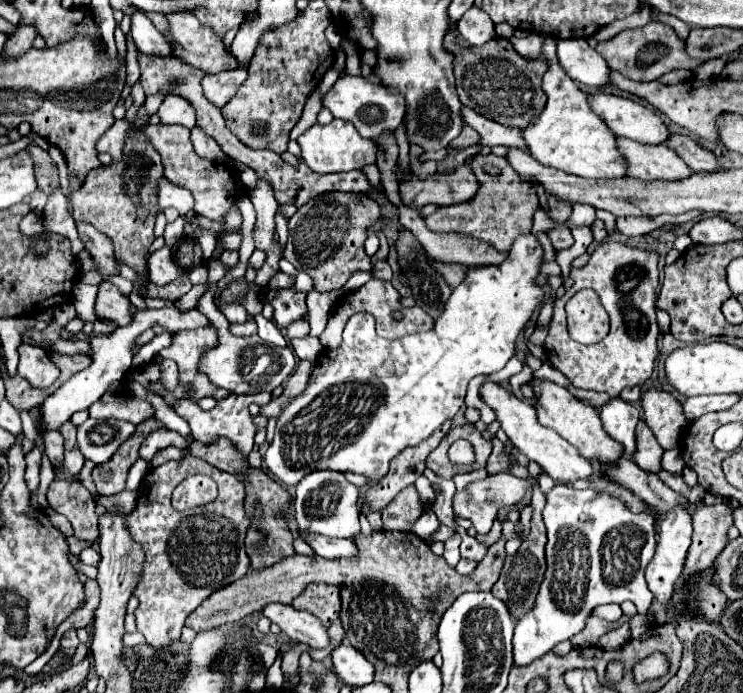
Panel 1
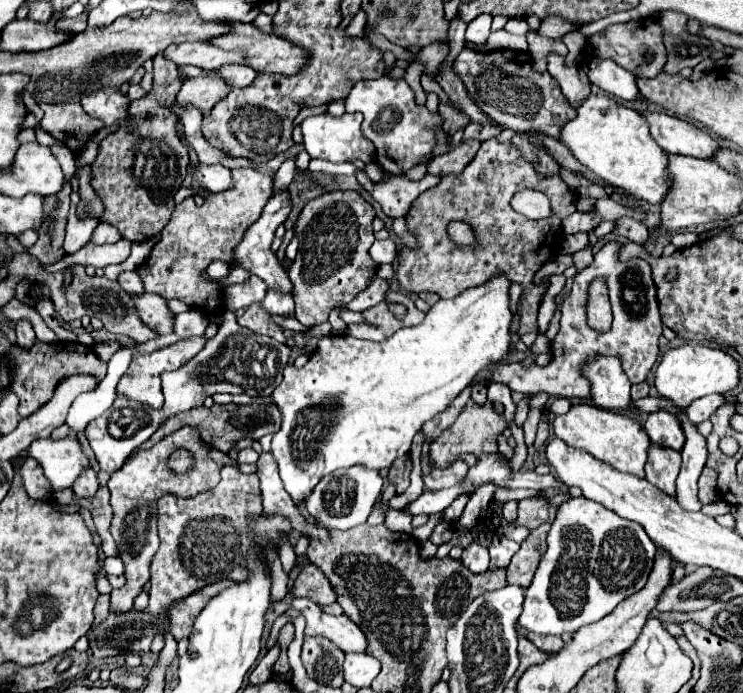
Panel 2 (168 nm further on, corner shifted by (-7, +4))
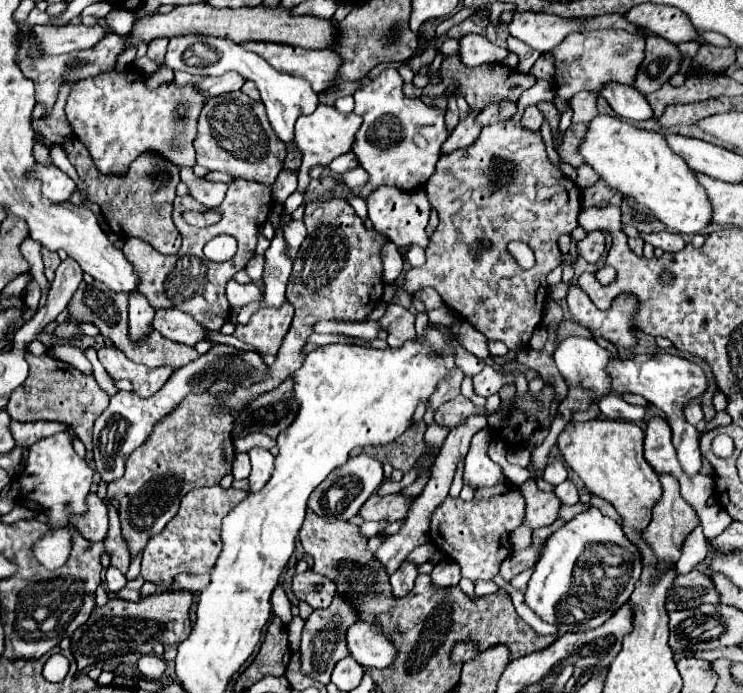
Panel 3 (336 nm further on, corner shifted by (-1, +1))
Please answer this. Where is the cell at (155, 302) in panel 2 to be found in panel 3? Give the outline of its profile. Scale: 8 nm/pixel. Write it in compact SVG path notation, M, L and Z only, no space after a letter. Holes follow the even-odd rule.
M158 309L152 327L172 341L192 347L204 339L204 329L180 309Z

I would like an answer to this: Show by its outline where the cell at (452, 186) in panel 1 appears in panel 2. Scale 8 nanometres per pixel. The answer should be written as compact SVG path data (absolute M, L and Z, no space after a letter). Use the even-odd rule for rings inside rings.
M464 140L450 152L432 158L428 164L428 174L460 174L466 164L476 156L476 150L480 148L480 140Z

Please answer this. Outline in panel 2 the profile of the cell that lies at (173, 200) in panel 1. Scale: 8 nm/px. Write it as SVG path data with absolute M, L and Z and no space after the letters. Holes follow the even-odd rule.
M238 166L232 170L232 174L234 180L230 188L208 195L201 206L194 202L194 198L186 198L174 208L174 214L164 226L160 240L152 248L146 262L136 270L144 282L146 292L182 300L184 304L198 308L204 314L214 314L214 308L224 310L220 284L206 278L206 268L212 260L234 264L234 246L242 242L248 226L260 218L274 188L272 178L254 168Z

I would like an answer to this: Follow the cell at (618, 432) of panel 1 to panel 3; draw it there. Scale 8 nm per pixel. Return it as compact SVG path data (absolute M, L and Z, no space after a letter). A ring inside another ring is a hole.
M568 337L568 339L564 339L560 343L560 347L554 351L554 363L556 363L560 375L564 377L564 381L568 385L568 395L564 397L564 401L558 407L558 413L556 413L552 425L550 425L550 435L546 437L546 441L540 447L536 447L532 451L532 461L534 461L536 477L540 477L544 467L546 467L546 457L548 457L548 453L552 451L552 447L556 443L558 429L562 429L570 421L572 413L574 411L588 411L590 407L598 405L600 397L612 393L612 381L610 381L610 375L606 371L606 367L608 367L608 353L594 339L584 339L584 337Z

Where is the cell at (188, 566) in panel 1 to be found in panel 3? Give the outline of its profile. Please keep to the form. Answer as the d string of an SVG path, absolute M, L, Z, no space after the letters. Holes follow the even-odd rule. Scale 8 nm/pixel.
M220 485L188 491L180 501L178 513L172 517L172 521L168 521L168 525L160 535L154 535L150 539L150 543L142 553L144 581L150 581L158 587L158 591L164 591L170 589L174 585L174 579L182 573L190 573L190 575L210 573L222 551L222 537L220 537L222 519L246 495L248 491L234 489L234 487L224 489Z

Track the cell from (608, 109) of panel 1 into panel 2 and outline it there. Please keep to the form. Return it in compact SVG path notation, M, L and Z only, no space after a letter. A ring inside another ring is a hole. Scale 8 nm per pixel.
M644 112L642 116L650 124L652 138L670 154L712 160L720 150L720 144L692 122L658 112Z

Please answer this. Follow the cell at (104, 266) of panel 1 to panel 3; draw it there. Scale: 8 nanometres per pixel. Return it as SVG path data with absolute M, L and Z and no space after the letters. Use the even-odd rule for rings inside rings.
M132 291L128 293L128 301L130 301L130 317L128 317L128 329L130 329L130 339L138 339L144 337L146 331L152 331L152 319L154 319L154 309L148 303L148 299L138 293Z

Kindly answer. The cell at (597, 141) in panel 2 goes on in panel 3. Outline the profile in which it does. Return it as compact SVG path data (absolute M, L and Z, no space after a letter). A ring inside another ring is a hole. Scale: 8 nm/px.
M596 115L588 123L588 131L578 147L584 161L604 179L614 191L634 199L648 209L668 229L684 235L700 233L710 225L710 201L690 167L678 157L656 131L638 129L622 117Z

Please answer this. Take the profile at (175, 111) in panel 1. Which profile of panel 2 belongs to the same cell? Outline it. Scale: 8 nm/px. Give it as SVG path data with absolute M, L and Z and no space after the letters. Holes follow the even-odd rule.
M206 74L206 76L188 78L182 84L176 100L182 106L184 104L194 104L202 112L208 112L228 92L230 92L230 86L224 82L224 78L220 74Z

